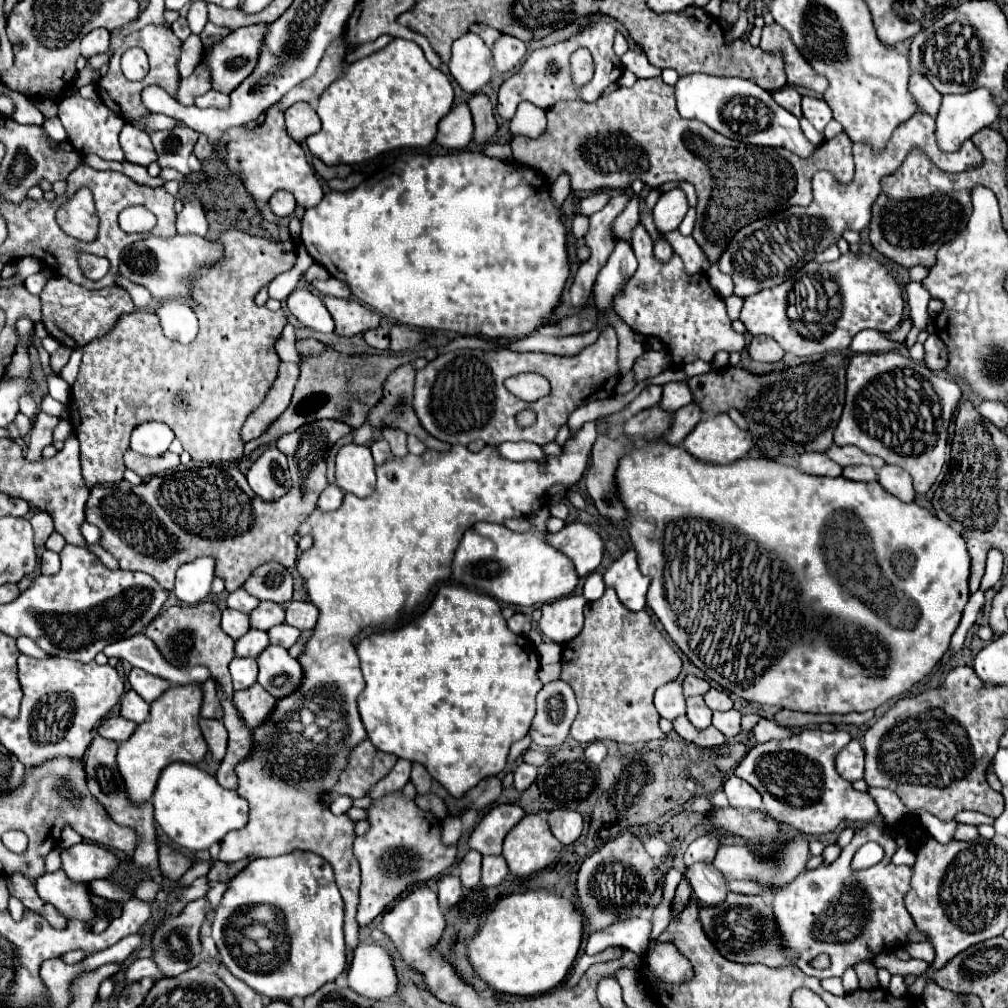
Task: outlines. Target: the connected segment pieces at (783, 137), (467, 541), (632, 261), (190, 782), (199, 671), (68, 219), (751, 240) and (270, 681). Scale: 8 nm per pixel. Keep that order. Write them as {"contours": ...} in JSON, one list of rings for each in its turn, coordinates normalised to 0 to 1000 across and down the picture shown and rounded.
{"contours":[[[[680,74],[670,82],[672,108],[678,118],[691,118],[707,130],[753,146],[779,146],[793,156],[803,156],[809,144],[801,140],[793,126],[793,118],[771,104],[763,90],[751,86],[747,80],[733,76],[707,76],[707,74]]],[[[533,496],[525,512],[529,512],[529,523],[523,529],[511,529],[493,519],[471,519],[467,525],[463,525],[449,555],[449,574],[457,580],[473,582],[475,586],[485,588],[501,598],[517,602],[547,598],[566,590],[574,578],[574,570],[570,568],[568,557],[555,549],[541,535],[541,517],[545,515],[544,499]]],[[[610,237],[610,247],[600,261],[600,265],[594,269],[592,281],[590,281],[590,303],[598,311],[600,307],[608,305],[608,295],[612,293],[614,285],[618,279],[622,279],[630,267],[632,267],[632,257],[628,255],[628,247],[622,239]]],[[[170,757],[168,761],[162,763],[156,783],[152,787],[152,799],[154,799],[154,814],[160,818],[164,828],[188,844],[203,844],[211,836],[217,836],[227,824],[239,822],[245,816],[245,795],[237,791],[235,785],[221,783],[211,769],[188,757]]],[[[142,628],[132,630],[128,634],[110,638],[104,642],[106,652],[116,652],[122,656],[128,656],[132,662],[138,662],[146,668],[152,668],[156,672],[166,674],[172,680],[186,680],[186,678],[203,678],[209,668],[205,662],[193,660],[193,662],[174,662],[170,660],[156,644],[156,640],[144,632]]],[[[86,186],[78,188],[70,197],[66,197],[55,213],[59,225],[78,239],[90,241],[98,229],[98,215],[94,209],[94,201],[90,189]]],[[[908,112],[904,118],[892,124],[884,134],[884,140],[880,140],[880,144],[872,152],[868,152],[864,144],[846,144],[848,176],[844,182],[832,182],[826,172],[813,170],[807,176],[807,199],[803,205],[783,205],[777,209],[775,217],[765,215],[757,217],[755,221],[749,219],[729,231],[729,235],[717,249],[717,255],[713,255],[711,259],[713,269],[725,273],[729,281],[729,293],[743,295],[747,291],[753,291],[755,287],[775,283],[779,277],[787,275],[797,261],[805,259],[809,251],[814,251],[816,247],[826,243],[838,227],[858,227],[864,219],[864,203],[874,191],[874,178],[892,168],[898,154],[906,146],[916,148],[920,156],[939,172],[953,172],[975,164],[975,154],[963,138],[959,138],[957,144],[947,152],[934,150],[928,140],[928,118],[920,112]]],[[[267,640],[257,652],[257,678],[273,691],[281,693],[293,688],[301,676],[301,662],[291,654],[285,644]]]]}

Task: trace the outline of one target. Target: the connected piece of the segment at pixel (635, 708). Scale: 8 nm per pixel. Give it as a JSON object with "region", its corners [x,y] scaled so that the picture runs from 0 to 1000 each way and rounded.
{"region":[[[602,584],[596,594],[580,598],[580,620],[578,626],[566,636],[557,640],[557,676],[564,678],[572,689],[574,707],[566,719],[566,731],[574,737],[588,735],[614,735],[614,737],[636,737],[658,733],[660,727],[654,723],[654,707],[648,699],[648,688],[652,682],[668,676],[672,672],[672,662],[676,668],[676,654],[668,646],[668,642],[658,634],[658,630],[650,624],[644,608],[624,606],[612,592],[610,584]]]}

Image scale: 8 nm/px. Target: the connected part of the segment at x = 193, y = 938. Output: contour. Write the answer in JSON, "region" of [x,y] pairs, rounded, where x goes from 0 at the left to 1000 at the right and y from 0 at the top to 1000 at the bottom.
{"region":[[[199,890],[195,894],[189,894],[182,906],[174,912],[164,914],[152,928],[150,928],[150,938],[154,939],[154,955],[158,957],[158,961],[166,967],[166,969],[176,969],[182,963],[193,959],[197,955],[197,945],[199,945],[199,918],[203,914],[203,904],[205,904],[205,890]]]}

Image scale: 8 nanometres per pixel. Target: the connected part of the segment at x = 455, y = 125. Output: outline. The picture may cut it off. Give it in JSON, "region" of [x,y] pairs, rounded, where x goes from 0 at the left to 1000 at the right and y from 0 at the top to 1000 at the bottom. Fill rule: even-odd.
{"region":[[[463,102],[449,106],[436,122],[434,142],[441,148],[461,148],[469,138],[469,116]]]}

